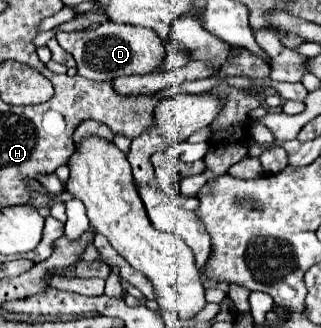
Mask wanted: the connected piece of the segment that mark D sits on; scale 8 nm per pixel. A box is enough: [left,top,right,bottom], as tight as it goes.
[56,21,166,81]

